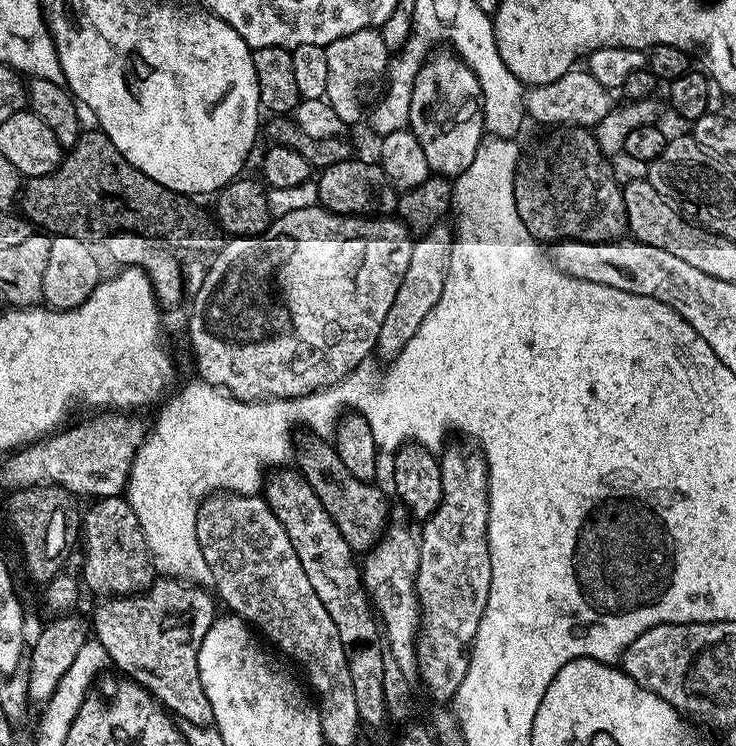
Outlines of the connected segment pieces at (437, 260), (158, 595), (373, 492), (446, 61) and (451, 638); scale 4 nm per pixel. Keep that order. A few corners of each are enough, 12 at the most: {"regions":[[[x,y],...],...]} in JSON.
{"regions":[[[436,224],[412,242],[378,330],[394,358],[442,298],[454,235]],[[156,578],[104,598],[94,638],[169,712],[211,725],[198,650],[207,587]],[[307,437],[298,471],[353,553],[390,523],[375,483],[346,470],[327,439]],[[455,54],[420,65],[406,124],[455,178],[485,135],[476,76]],[[449,443],[423,521],[419,679],[466,678],[490,594],[488,464]]]}

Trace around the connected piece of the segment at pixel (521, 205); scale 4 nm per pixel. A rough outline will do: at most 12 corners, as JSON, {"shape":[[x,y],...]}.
{"shape":[[584,126],[521,155],[537,242],[625,235],[621,181]]}

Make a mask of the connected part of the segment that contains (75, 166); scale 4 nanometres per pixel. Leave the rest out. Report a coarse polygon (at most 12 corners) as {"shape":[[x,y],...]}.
{"shape":[[99,130],[19,211],[52,236],[136,232],[215,254],[225,237],[193,197],[154,182]]}

